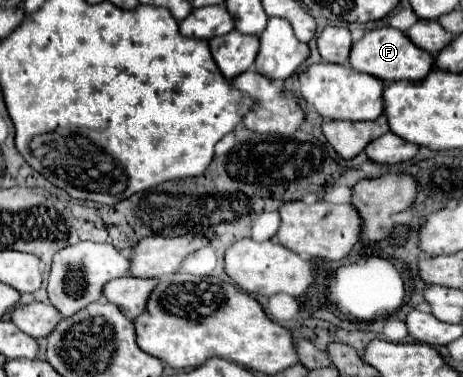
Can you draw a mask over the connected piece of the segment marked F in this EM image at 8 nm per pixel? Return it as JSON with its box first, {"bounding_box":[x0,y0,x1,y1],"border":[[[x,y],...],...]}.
{"bounding_box":[348,27,434,81],"border":[[[380,27],[380,29],[368,31],[360,41],[352,43],[350,57],[348,57],[348,63],[354,71],[368,73],[380,81],[400,81],[400,79],[422,81],[426,73],[432,71],[432,61],[434,57],[414,47],[414,43],[410,43],[410,39],[402,35],[402,31],[392,29],[392,27]]]}

